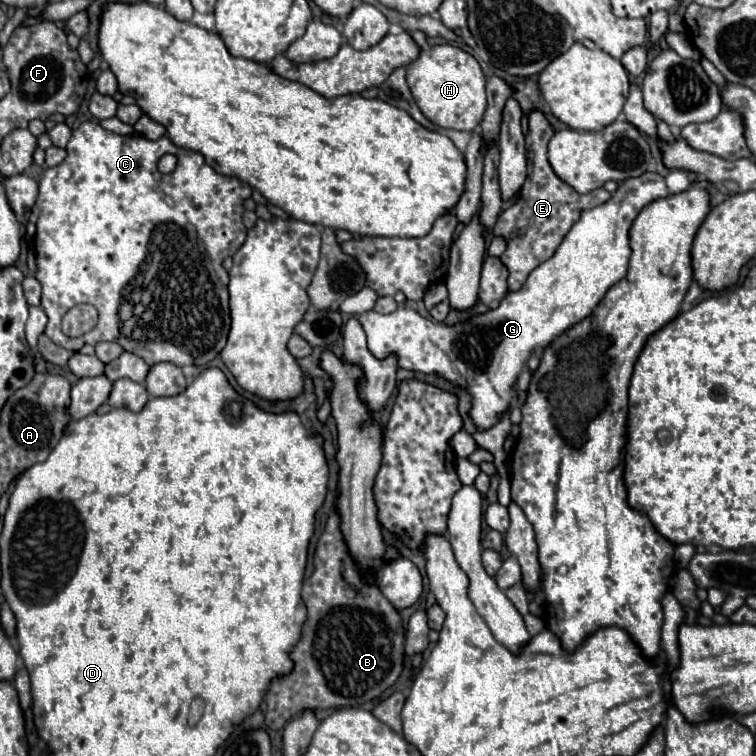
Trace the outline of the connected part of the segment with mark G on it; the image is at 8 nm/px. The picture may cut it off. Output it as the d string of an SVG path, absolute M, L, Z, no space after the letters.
M644 173L642 177L626 179L610 201L582 211L556 253L528 275L520 291L510 291L498 309L474 315L466 323L448 327L424 319L414 309L406 307L398 307L388 315L376 311L358 315L358 321L368 335L368 349L378 359L396 353L400 367L438 373L468 389L474 399L470 415L476 427L480 431L492 427L510 407L516 379L536 345L546 347L558 333L588 317L608 287L626 275L632 253L628 233L634 219L648 203L668 195L668 187L658 173Z

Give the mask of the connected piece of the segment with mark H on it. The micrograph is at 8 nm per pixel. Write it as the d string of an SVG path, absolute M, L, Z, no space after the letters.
M434 45L408 65L406 79L416 105L434 125L456 131L474 131L480 125L486 111L486 77L470 53L454 45Z

